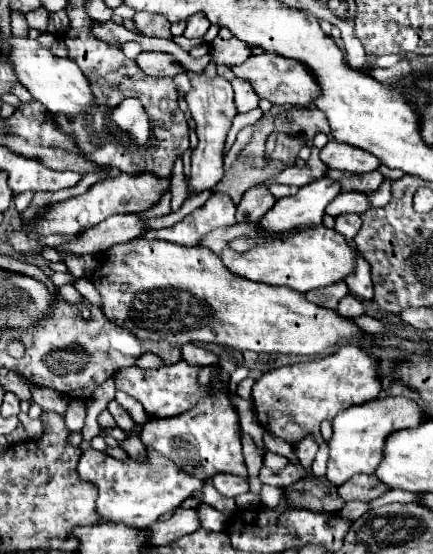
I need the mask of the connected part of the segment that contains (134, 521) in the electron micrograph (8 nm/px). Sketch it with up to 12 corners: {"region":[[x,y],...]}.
{"region":[[88,449],[100,521],[148,527],[202,489],[166,457]]}

